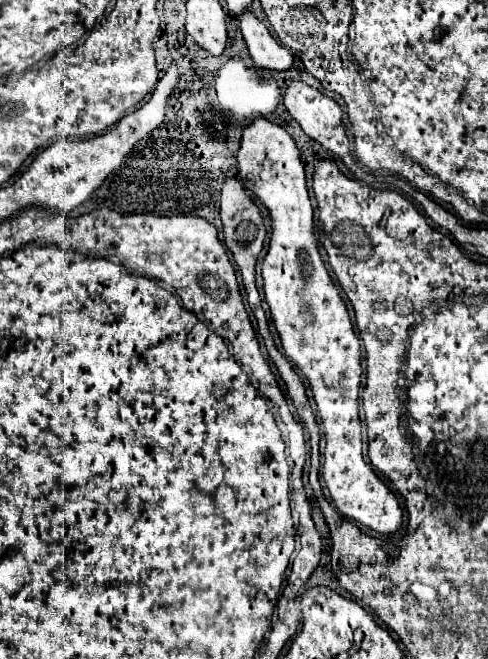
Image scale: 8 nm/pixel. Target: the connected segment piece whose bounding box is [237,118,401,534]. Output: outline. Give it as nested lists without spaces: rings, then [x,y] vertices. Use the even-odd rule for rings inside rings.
[[[255,118],[241,136],[241,148],[237,152],[239,176],[269,210],[273,220],[271,244],[267,256],[263,260],[263,292],[265,302],[269,304],[269,312],[273,324],[279,332],[285,356],[291,364],[307,378],[311,386],[313,400],[317,404],[317,412],[321,418],[321,426],[325,432],[325,454],[323,454],[323,478],[333,498],[337,510],[359,524],[369,526],[375,532],[391,534],[401,524],[401,508],[395,494],[381,482],[381,478],[373,472],[373,468],[363,460],[363,440],[361,440],[361,420],[359,420],[359,384],[361,384],[361,346],[353,332],[353,324],[349,320],[345,302],[339,296],[337,286],[333,284],[327,268],[317,250],[317,238],[313,232],[313,208],[305,184],[305,168],[299,158],[299,150],[293,138],[277,124]]]

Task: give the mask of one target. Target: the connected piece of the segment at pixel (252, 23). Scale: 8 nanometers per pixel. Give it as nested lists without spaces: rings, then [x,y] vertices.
[[[251,8],[239,16],[239,24],[255,66],[269,68],[269,70],[291,68],[293,54],[269,34],[269,28],[255,18]]]

